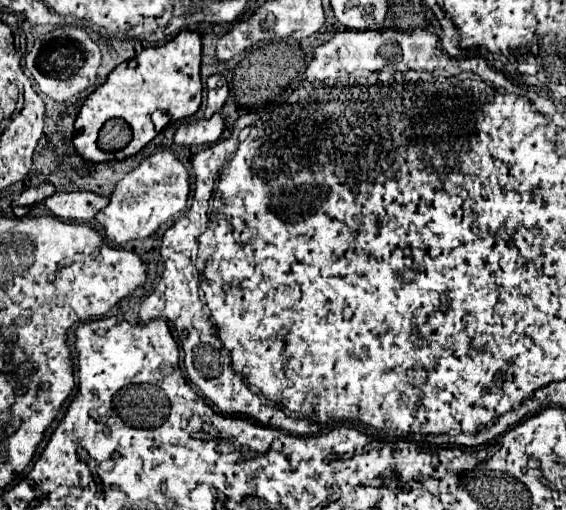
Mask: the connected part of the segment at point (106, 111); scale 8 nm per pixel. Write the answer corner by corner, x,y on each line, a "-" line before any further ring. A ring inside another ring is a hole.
183,30
165,46
147,48
133,60
137,62
137,66
129,68
127,62
117,66
109,74
107,82
89,94
75,118
77,132
73,138
73,146
79,152
79,156
87,162
99,164
109,160
125,160
137,154
155,136
151,122
151,114
155,110
163,110
167,116
171,116
171,120
181,120
193,116
201,106
201,38
197,32
-
109,118
121,118
127,120
127,124
131,124
133,138
131,144
123,148
123,152
99,152
99,148
95,148
95,136

